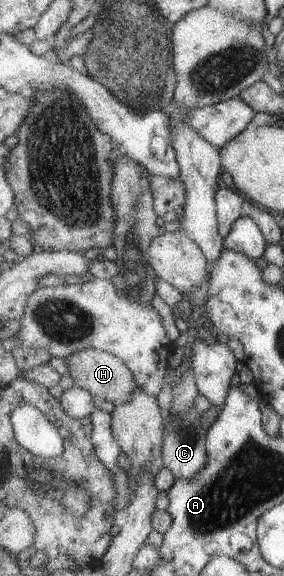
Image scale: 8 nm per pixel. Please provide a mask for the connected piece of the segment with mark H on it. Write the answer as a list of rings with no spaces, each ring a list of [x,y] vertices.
[[[100,350],[85,351],[66,362],[68,373],[79,388],[88,390],[94,397],[110,401],[114,405],[127,405],[136,395],[138,384],[132,369],[124,360],[110,352]]]

